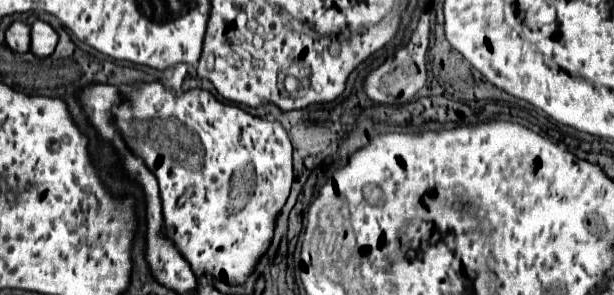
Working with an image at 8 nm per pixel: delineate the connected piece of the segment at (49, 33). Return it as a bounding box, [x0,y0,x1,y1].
[31,20,59,58]

